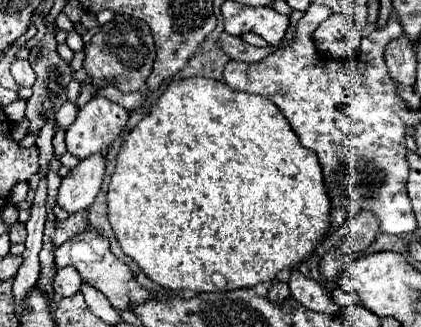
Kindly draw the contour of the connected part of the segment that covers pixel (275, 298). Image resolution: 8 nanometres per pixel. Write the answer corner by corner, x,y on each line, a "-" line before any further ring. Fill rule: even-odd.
274,281
274,285
268,289
268,295
266,295
272,303
284,303
288,297
290,297
290,289
286,283
280,283
280,281

